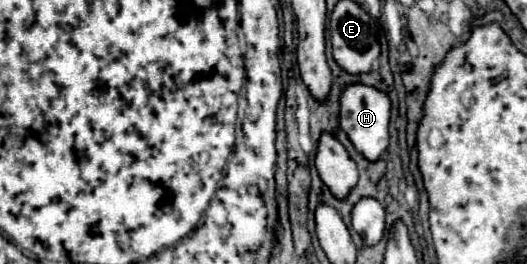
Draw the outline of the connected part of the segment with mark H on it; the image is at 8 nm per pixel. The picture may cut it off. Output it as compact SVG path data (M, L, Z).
M347 85L341 95L341 129L349 135L355 149L369 161L377 161L389 145L389 97L367 85Z

